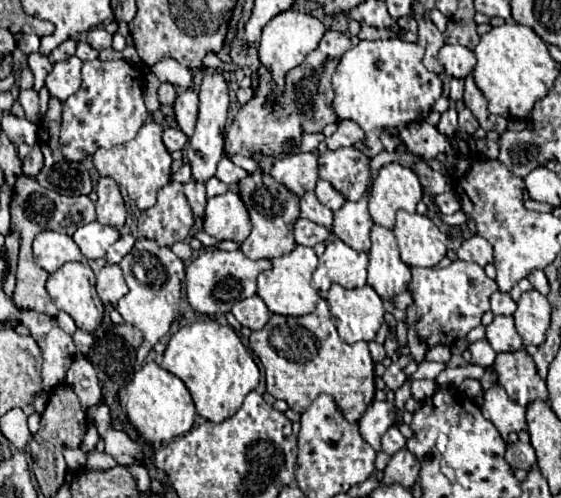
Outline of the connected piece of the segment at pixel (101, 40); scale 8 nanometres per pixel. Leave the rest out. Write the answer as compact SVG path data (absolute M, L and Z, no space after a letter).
M98 27L98 29L92 29L92 31L88 33L86 43L88 43L90 47L94 47L96 51L102 51L102 49L106 49L106 47L111 47L112 38L113 35L108 33L108 31L104 31L102 27Z

